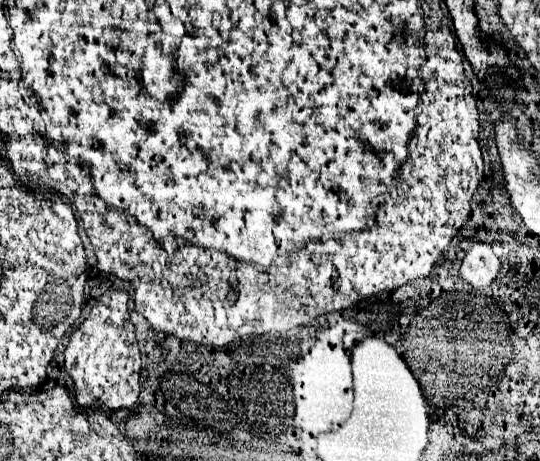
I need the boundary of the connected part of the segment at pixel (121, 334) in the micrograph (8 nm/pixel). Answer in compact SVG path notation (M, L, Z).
M109 290L103 294L65 348L65 370L75 384L79 408L107 406L109 410L121 410L137 402L142 363L127 302L129 296L125 290Z

